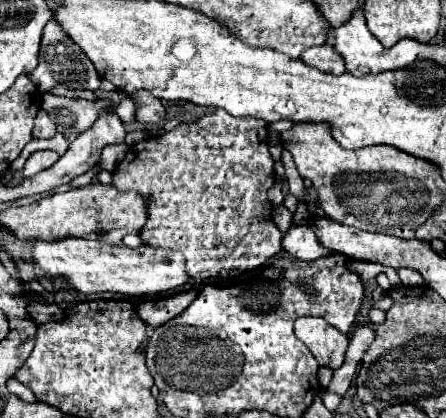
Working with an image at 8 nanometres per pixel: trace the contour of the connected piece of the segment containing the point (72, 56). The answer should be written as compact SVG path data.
M49 21L43 31L43 41L41 41L41 51L39 51L39 65L35 71L29 73L29 79L39 87L39 91L49 91L55 85L65 85L69 89L99 89L101 77L97 75L93 63L73 41L69 41L67 33L57 25L57 21Z

